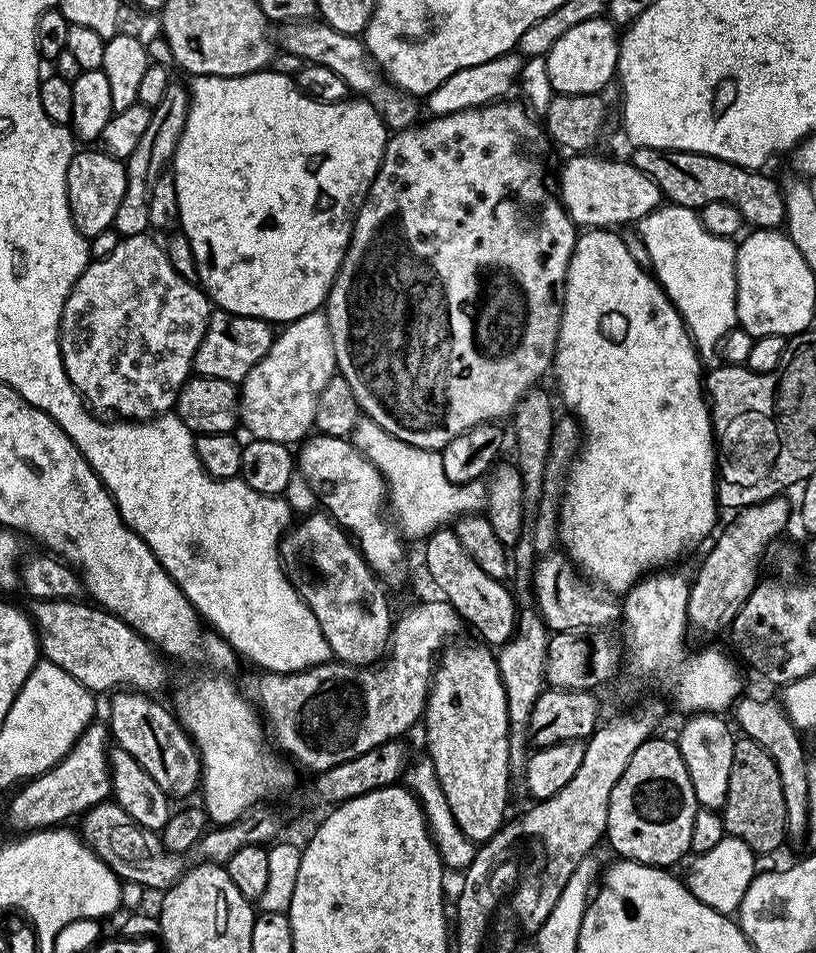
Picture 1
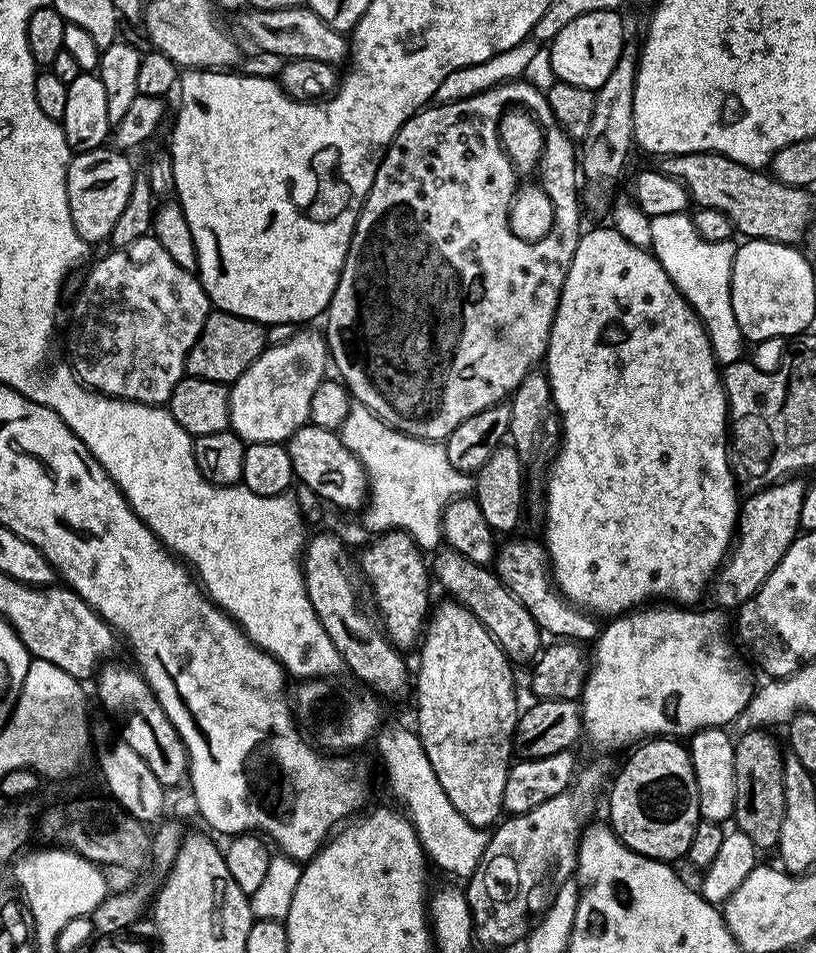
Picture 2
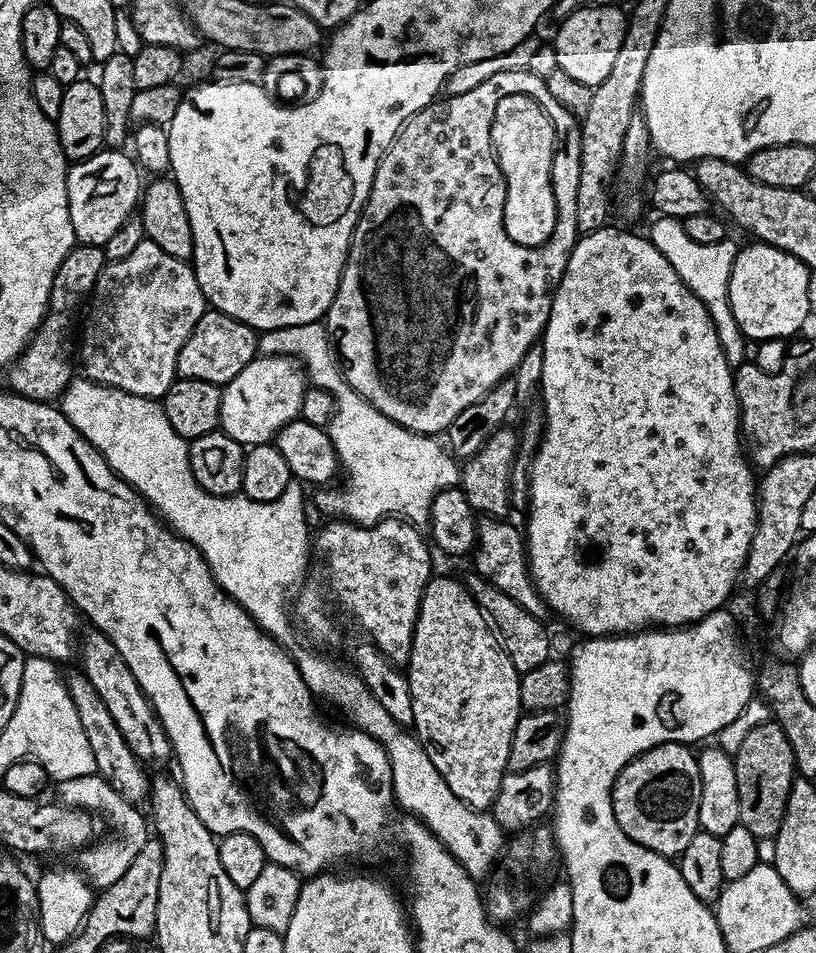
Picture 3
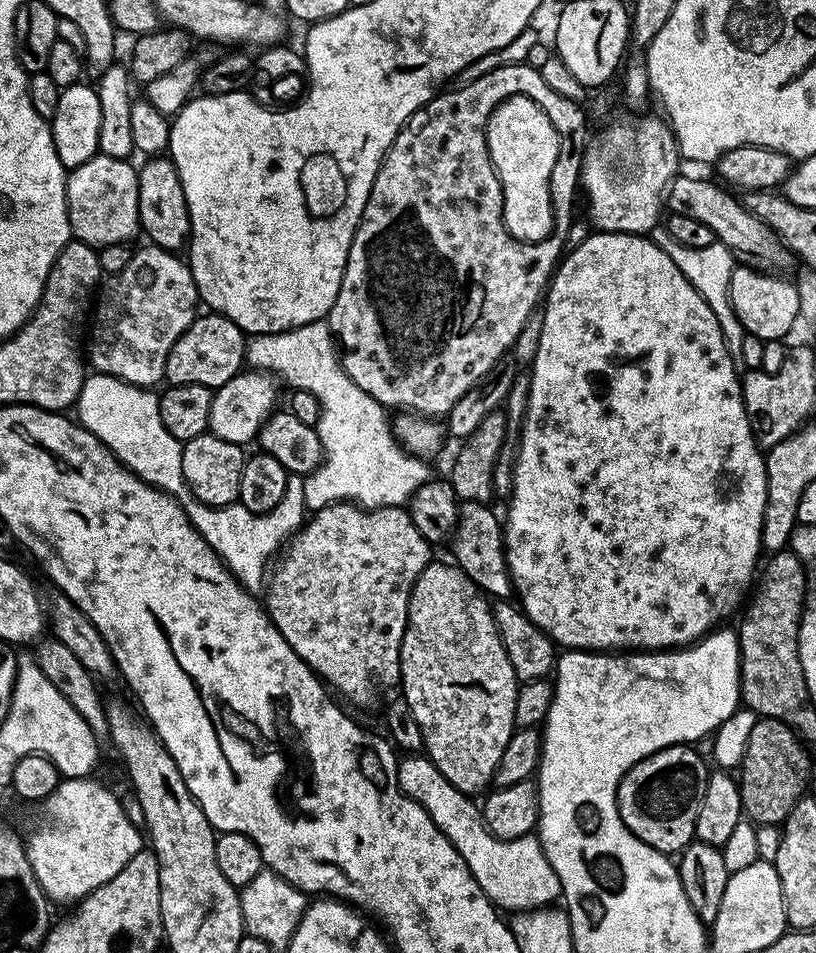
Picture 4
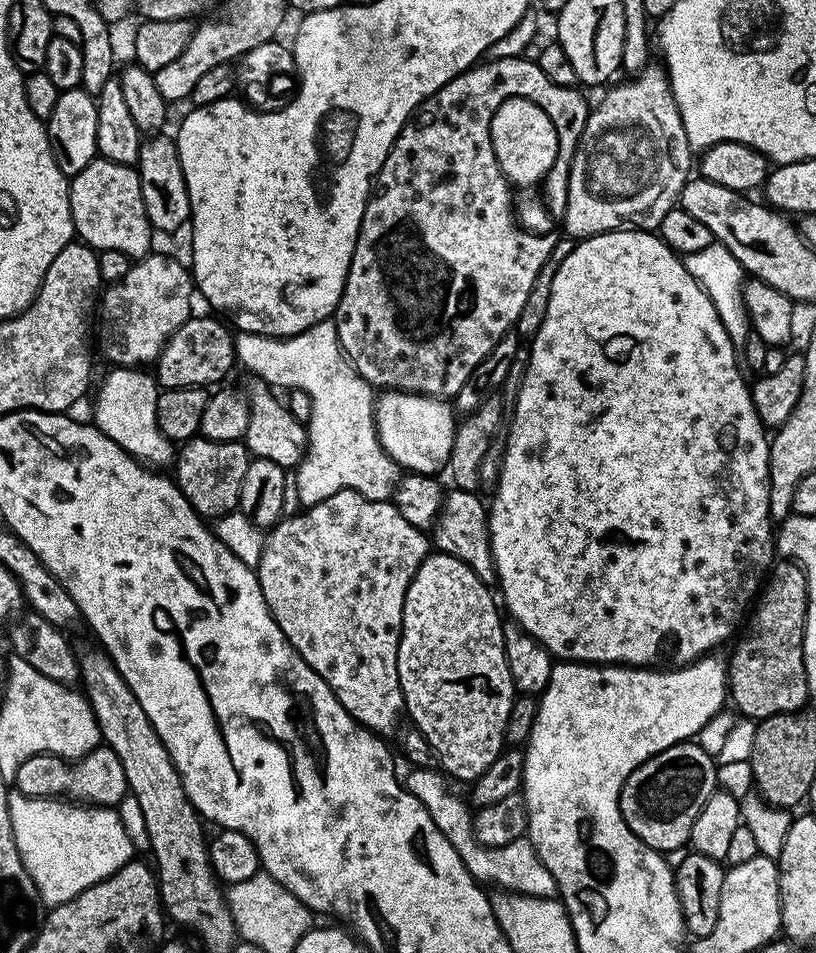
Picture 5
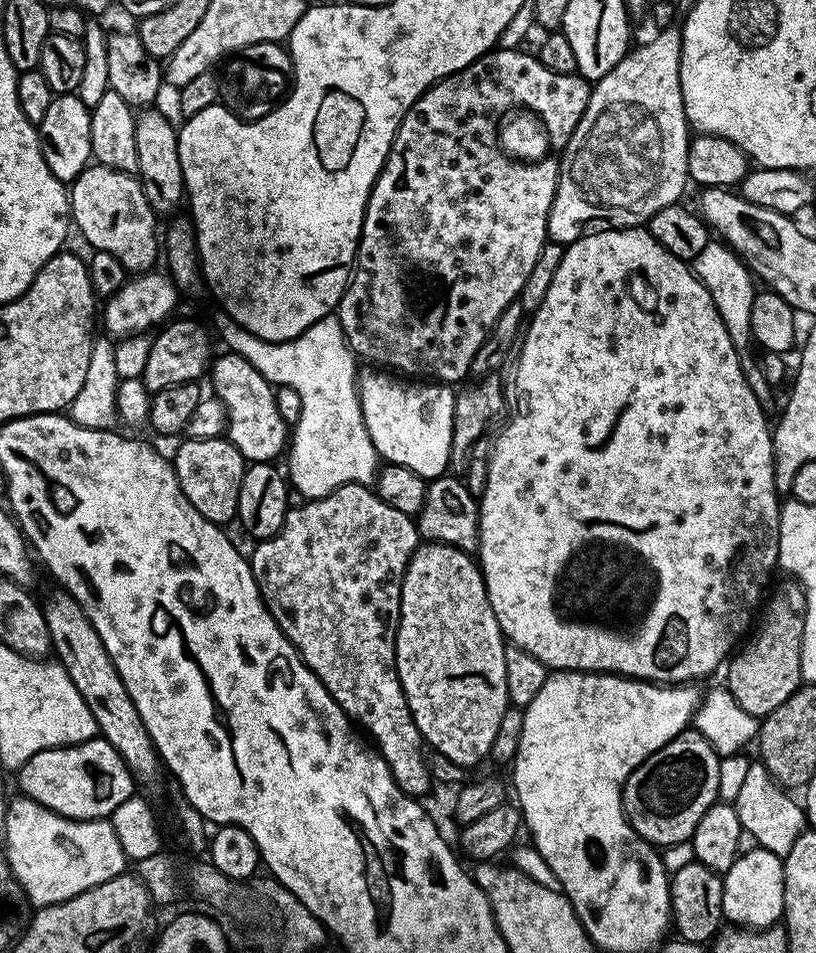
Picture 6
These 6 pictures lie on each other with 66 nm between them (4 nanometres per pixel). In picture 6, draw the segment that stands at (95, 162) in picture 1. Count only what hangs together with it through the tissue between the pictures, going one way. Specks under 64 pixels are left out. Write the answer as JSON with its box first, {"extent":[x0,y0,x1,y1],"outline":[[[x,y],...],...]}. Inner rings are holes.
{"extent":[70,163,162,274],"outline":[[[93,163],[91,166],[84,169],[84,171],[78,174],[76,180],[71,181],[70,184],[70,220],[74,225],[75,231],[76,228],[78,231],[84,235],[84,240],[89,244],[89,249],[95,251],[105,251],[106,254],[112,254],[114,258],[118,260],[124,267],[125,271],[128,274],[139,274],[146,272],[157,267],[156,264],[156,255],[161,255],[162,252],[162,240],[158,235],[158,228],[156,232],[156,220],[158,220],[157,213],[152,211],[150,202],[146,202],[146,194],[144,193],[144,188],[140,185],[139,179],[131,172],[123,172],[122,170],[114,170],[113,168],[107,168],[101,164]]]}

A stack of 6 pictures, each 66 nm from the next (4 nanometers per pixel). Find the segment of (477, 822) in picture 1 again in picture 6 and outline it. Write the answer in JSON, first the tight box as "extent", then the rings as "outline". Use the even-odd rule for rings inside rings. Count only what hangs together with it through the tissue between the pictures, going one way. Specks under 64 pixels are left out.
{"extent":[396,543,510,770],"outline":[[[421,543],[416,553],[410,558],[410,562],[404,571],[402,578],[402,590],[400,591],[400,621],[396,631],[396,673],[400,679],[400,685],[404,691],[406,702],[410,706],[410,714],[418,726],[425,745],[435,750],[439,755],[445,756],[450,762],[462,765],[466,770],[471,769],[471,764],[479,760],[488,760],[494,742],[498,738],[498,725],[502,722],[502,714],[506,714],[510,707],[508,703],[508,691],[506,690],[506,658],[504,657],[504,633],[498,626],[498,618],[490,606],[490,598],[486,594],[484,576],[480,572],[480,565],[469,553],[458,550],[449,544]]]}

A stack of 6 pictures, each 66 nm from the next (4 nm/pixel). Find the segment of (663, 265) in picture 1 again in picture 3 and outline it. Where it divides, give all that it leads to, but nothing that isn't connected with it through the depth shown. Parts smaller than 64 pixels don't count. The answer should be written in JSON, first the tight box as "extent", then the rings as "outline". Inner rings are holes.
{"extent":[650,216,746,366],"outline":[[[670,216],[656,218],[652,224],[652,232],[650,231],[650,239],[652,245],[668,259],[670,266],[674,266],[682,282],[686,282],[688,289],[708,307],[708,313],[722,342],[722,350],[726,354],[726,362],[733,366],[745,363],[746,338],[738,322],[734,322],[734,310],[730,310],[728,297],[730,270],[738,251],[738,244],[735,244],[732,238],[725,238],[722,242],[714,242],[714,246],[702,246],[702,242],[694,242],[687,236],[681,221]]]}

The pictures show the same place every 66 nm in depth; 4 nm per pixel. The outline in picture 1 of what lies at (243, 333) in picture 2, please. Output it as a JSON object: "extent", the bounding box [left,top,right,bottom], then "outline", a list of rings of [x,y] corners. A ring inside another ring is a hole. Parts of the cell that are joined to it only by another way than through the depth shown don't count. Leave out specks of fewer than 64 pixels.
{"extent":[192,310,274,385],"outline":[[[216,310],[209,315],[206,334],[198,342],[198,350],[192,359],[192,371],[197,376],[222,378],[226,382],[239,385],[266,358],[274,339],[273,325],[267,320],[253,316],[243,316],[233,312]]]}

